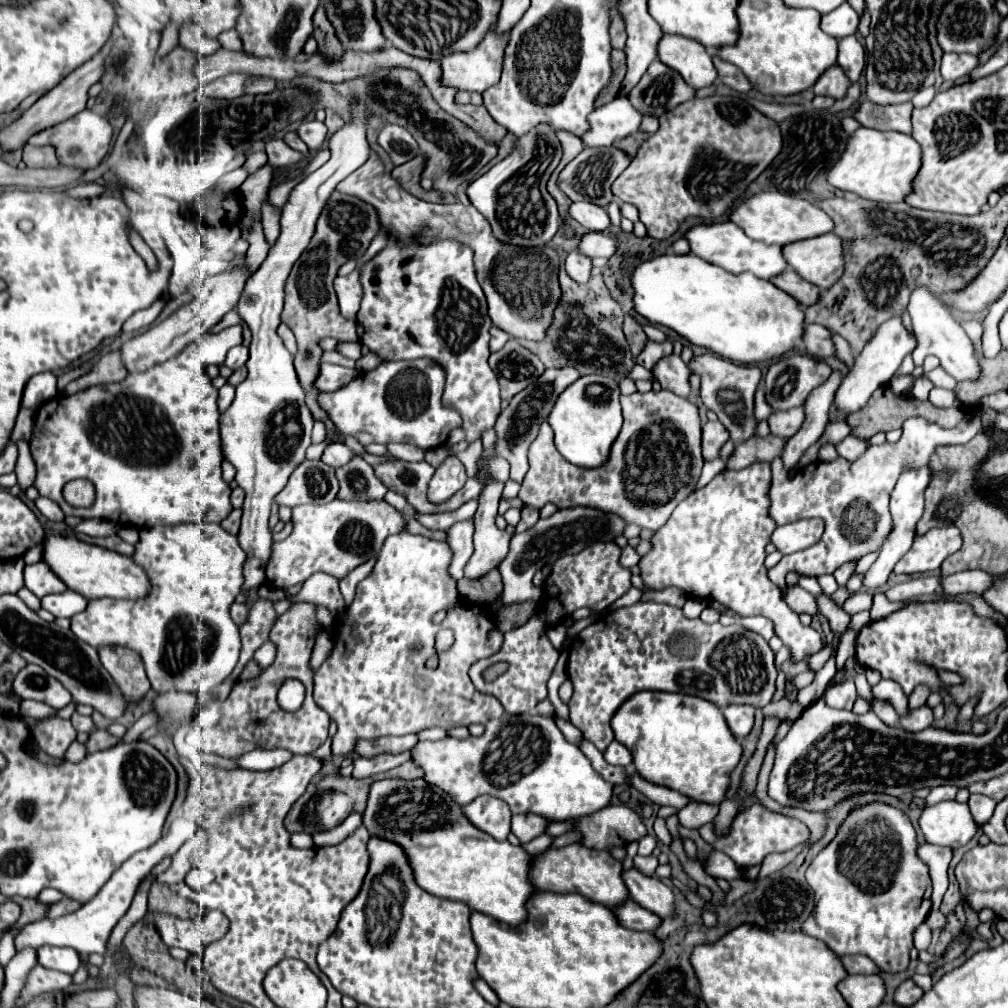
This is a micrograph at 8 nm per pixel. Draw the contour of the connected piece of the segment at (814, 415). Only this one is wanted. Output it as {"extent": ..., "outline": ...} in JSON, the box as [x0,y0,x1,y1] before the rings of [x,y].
{"extent":[782,372,840,470],"outline":[[[832,372],[832,376],[808,396],[804,404],[806,420],[802,428],[788,440],[788,446],[784,448],[782,454],[784,470],[792,470],[798,464],[802,452],[824,434],[824,428],[828,424],[828,408],[834,400],[838,386],[840,386],[840,372]]]}

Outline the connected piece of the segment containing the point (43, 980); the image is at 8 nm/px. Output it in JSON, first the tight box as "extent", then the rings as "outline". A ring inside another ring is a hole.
{"extent":[22,966,72,1002],"outline":[[[36,966],[26,982],[22,1000],[30,1002],[32,996],[42,994],[42,992],[52,992],[52,990],[64,990],[72,984],[72,976],[64,974],[64,972],[56,972],[56,970],[48,970],[42,966]]]}

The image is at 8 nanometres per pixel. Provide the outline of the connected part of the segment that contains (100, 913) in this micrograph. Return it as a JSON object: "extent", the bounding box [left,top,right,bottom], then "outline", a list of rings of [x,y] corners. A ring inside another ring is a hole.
{"extent":[16,818,196,956],"outline":[[[178,818],[172,822],[170,830],[166,832],[166,836],[156,842],[152,848],[148,850],[142,850],[138,852],[136,856],[132,856],[128,862],[124,862],[114,874],[112,878],[108,880],[108,884],[104,884],[104,888],[98,892],[98,896],[94,896],[90,902],[86,902],[82,908],[78,908],[76,912],[72,914],[66,914],[66,916],[60,916],[56,920],[50,920],[50,918],[44,918],[44,920],[36,920],[36,922],[30,922],[26,926],[22,926],[20,934],[16,936],[16,950],[20,948],[26,948],[26,946],[32,946],[32,948],[40,948],[44,944],[50,944],[50,946],[70,946],[74,950],[80,952],[80,956],[88,956],[92,952],[104,956],[108,950],[108,938],[112,934],[112,928],[118,924],[118,920],[128,912],[132,900],[134,900],[134,894],[142,882],[142,878],[148,876],[148,872],[164,858],[164,856],[170,856],[174,854],[192,834],[196,832],[196,824],[186,820],[186,818]]]}

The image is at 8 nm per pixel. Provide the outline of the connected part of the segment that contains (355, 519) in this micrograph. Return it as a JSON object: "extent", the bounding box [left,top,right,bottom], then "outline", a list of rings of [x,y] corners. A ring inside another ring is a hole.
{"extent":[266,498,406,588],"outline":[[[334,498],[328,504],[304,504],[292,510],[292,522],[296,524],[292,534],[282,542],[274,542],[272,558],[266,566],[266,578],[276,588],[302,584],[314,572],[326,572],[342,580],[356,566],[372,560],[390,534],[406,530],[404,514],[386,500]]]}

